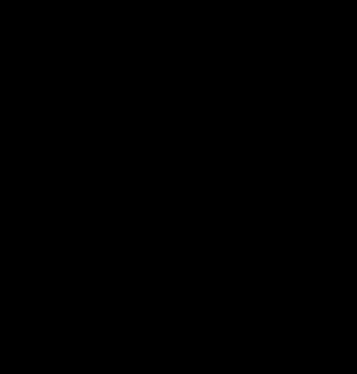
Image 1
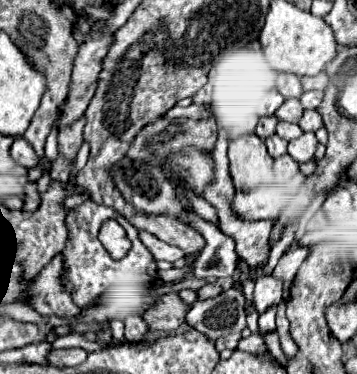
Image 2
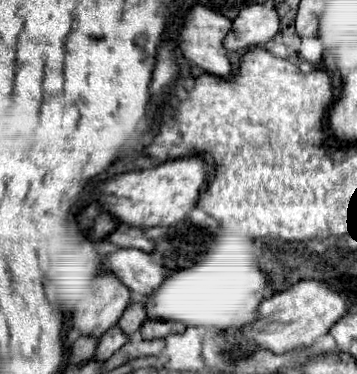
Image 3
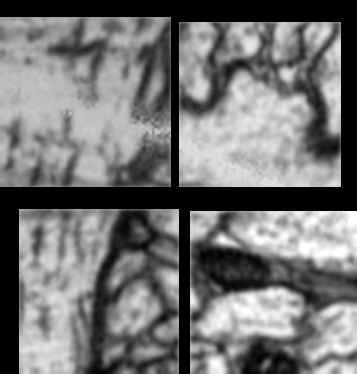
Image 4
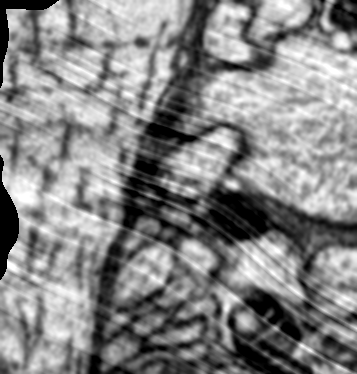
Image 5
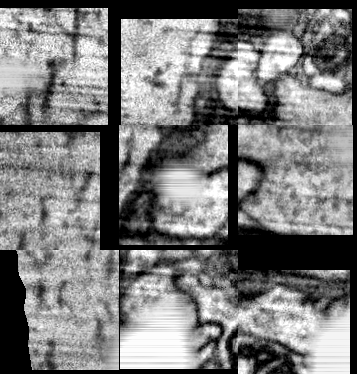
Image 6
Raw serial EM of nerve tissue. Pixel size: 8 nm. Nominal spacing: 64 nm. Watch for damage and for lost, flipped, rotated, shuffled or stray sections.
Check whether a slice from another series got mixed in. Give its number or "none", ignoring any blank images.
2

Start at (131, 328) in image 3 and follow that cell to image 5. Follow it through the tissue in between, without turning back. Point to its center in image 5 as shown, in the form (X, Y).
(183, 286)

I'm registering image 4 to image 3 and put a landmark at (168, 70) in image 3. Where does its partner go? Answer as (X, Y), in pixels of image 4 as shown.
(153, 86)

